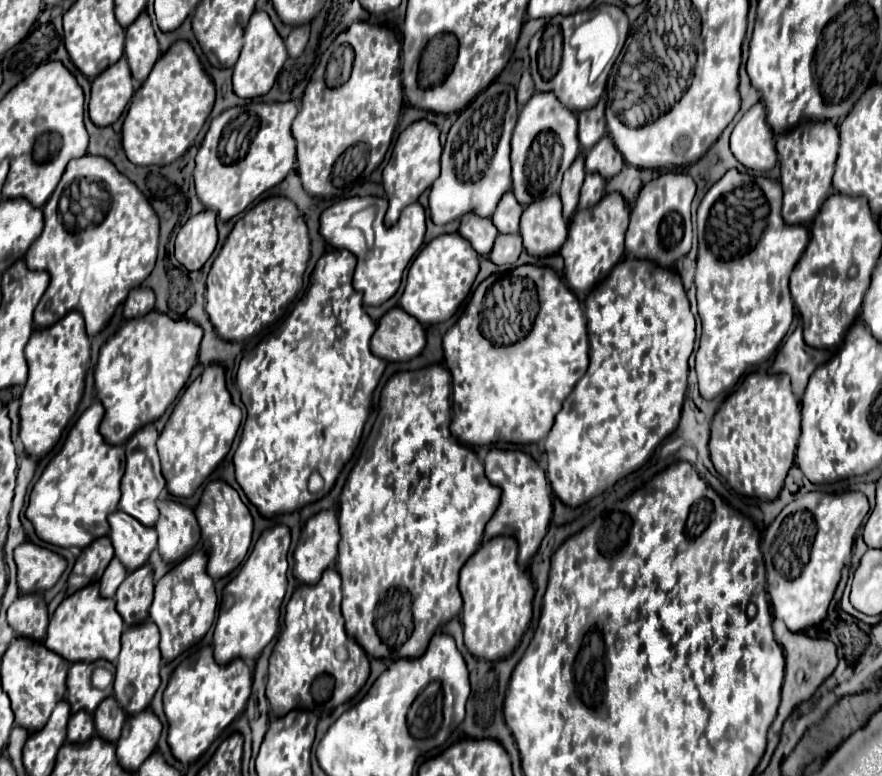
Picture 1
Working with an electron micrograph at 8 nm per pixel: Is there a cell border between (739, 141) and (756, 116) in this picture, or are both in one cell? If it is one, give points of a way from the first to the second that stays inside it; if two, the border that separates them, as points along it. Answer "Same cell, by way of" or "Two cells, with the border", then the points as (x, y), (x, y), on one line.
Same cell, by way of (742, 128)

